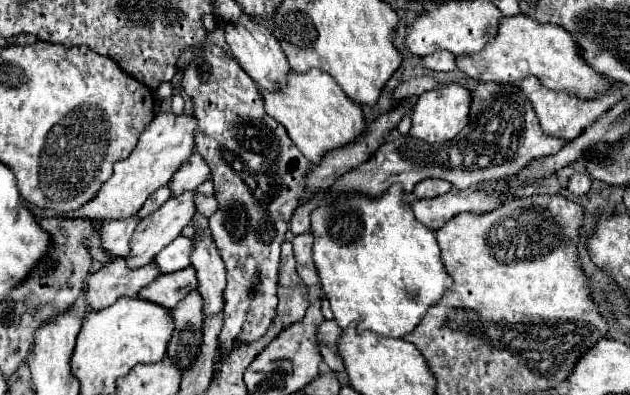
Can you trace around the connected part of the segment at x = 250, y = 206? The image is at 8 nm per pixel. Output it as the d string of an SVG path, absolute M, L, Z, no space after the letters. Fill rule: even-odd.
M211 45L201 49L193 61L183 69L181 89L193 101L193 117L197 119L195 127L195 153L199 153L209 169L215 185L215 199L219 203L217 211L209 217L209 229L213 241L227 267L227 287L225 287L225 325L219 333L219 353L223 357L233 349L231 341L255 341L271 325L277 309L277 271L279 271L279 253L281 237L285 235L291 215L299 205L299 195L303 193L305 175L309 171L309 161L299 153L293 141L287 137L283 125L271 119L263 109L263 99L257 85L241 69L241 65L225 53L221 47Z

